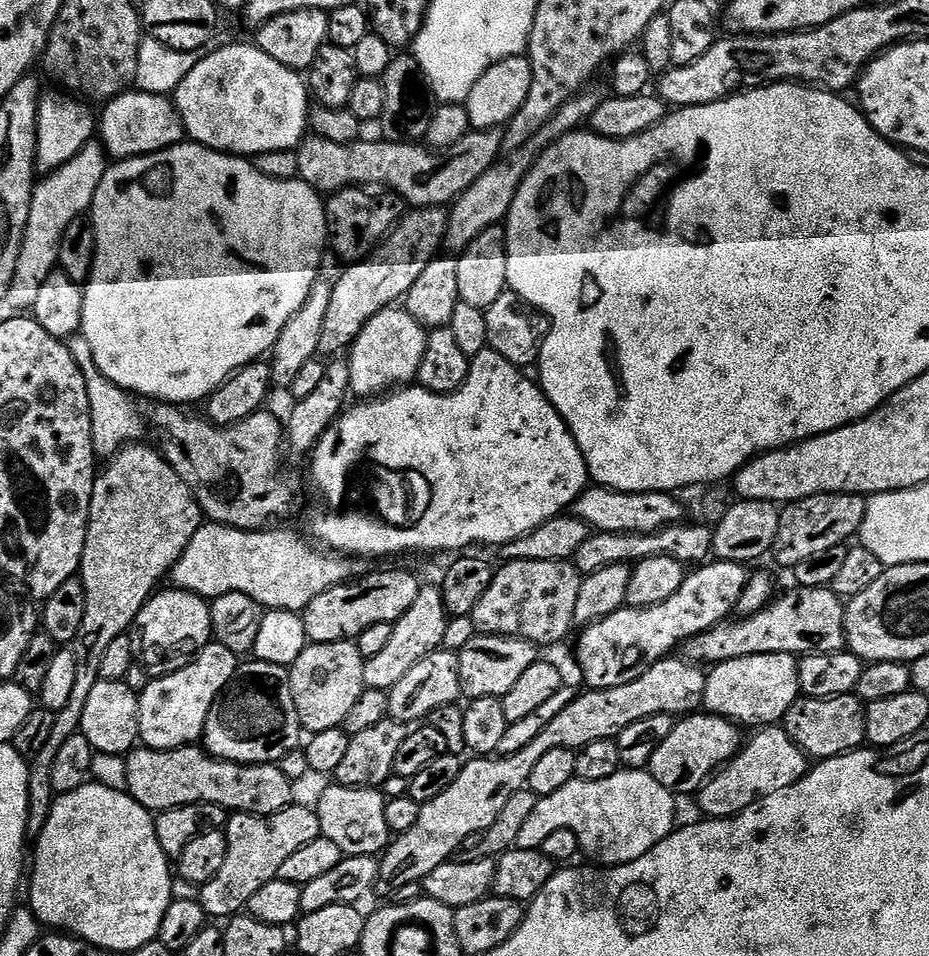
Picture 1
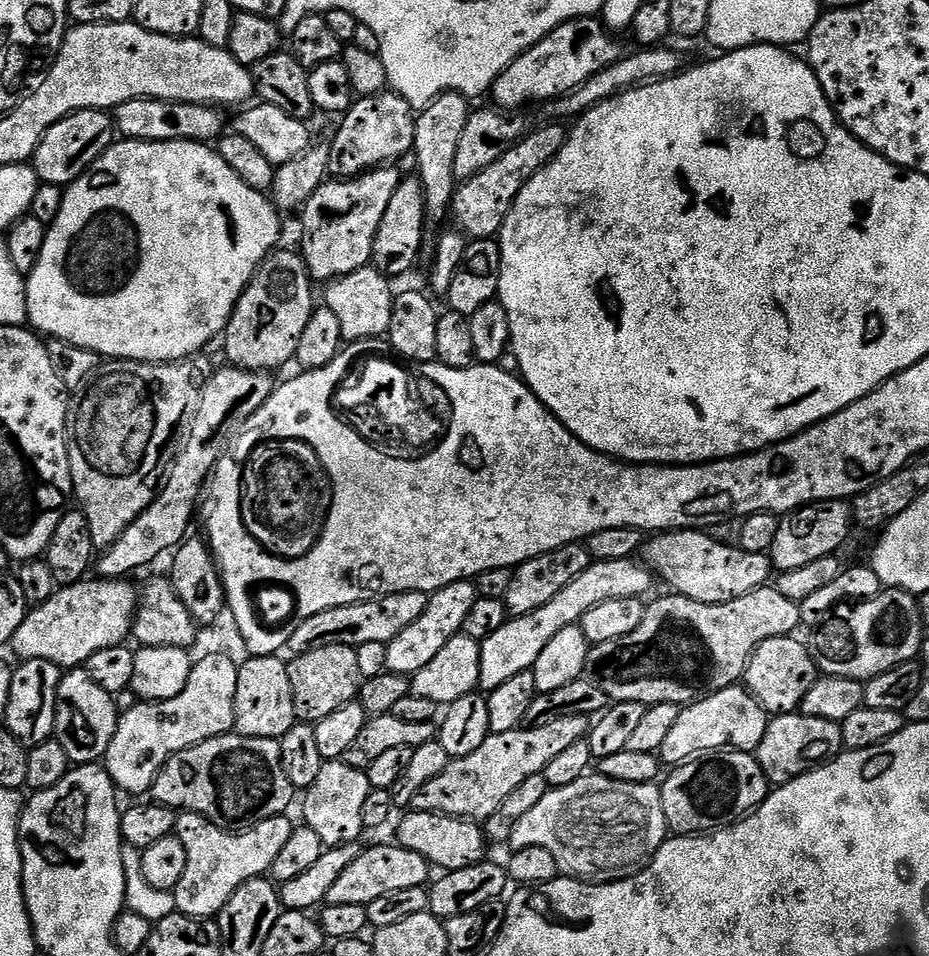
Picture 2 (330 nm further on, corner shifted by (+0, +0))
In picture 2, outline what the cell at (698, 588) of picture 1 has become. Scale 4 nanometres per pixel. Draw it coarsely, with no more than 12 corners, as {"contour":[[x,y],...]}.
{"contour":[[848,500],[781,519],[777,573],[837,555],[854,528]]}

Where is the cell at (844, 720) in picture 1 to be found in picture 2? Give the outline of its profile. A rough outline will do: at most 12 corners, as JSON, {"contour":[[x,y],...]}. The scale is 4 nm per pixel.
{"contour":[[769,719],[754,755],[769,785],[835,760],[840,724]]}

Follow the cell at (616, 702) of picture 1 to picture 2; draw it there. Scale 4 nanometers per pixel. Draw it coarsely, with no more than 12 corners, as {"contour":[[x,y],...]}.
{"contour":[[589,717],[489,734],[418,790],[418,812],[483,822]]}

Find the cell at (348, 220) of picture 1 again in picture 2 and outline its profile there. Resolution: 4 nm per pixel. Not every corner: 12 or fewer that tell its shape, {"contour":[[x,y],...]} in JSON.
{"contour":[[362,96],[330,140],[329,173],[363,176],[414,146],[418,112]]}

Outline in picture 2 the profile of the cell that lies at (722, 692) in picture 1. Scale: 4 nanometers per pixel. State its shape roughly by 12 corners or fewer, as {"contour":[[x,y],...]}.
{"contour":[[747,687],[681,707],[665,765],[725,750],[755,753],[769,713]]}

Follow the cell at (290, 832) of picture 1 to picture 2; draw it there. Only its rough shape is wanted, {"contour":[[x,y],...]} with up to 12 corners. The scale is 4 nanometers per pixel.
{"contour":[[180,812],[186,846],[176,912],[219,917],[238,886],[267,877],[291,815],[247,830]]}

